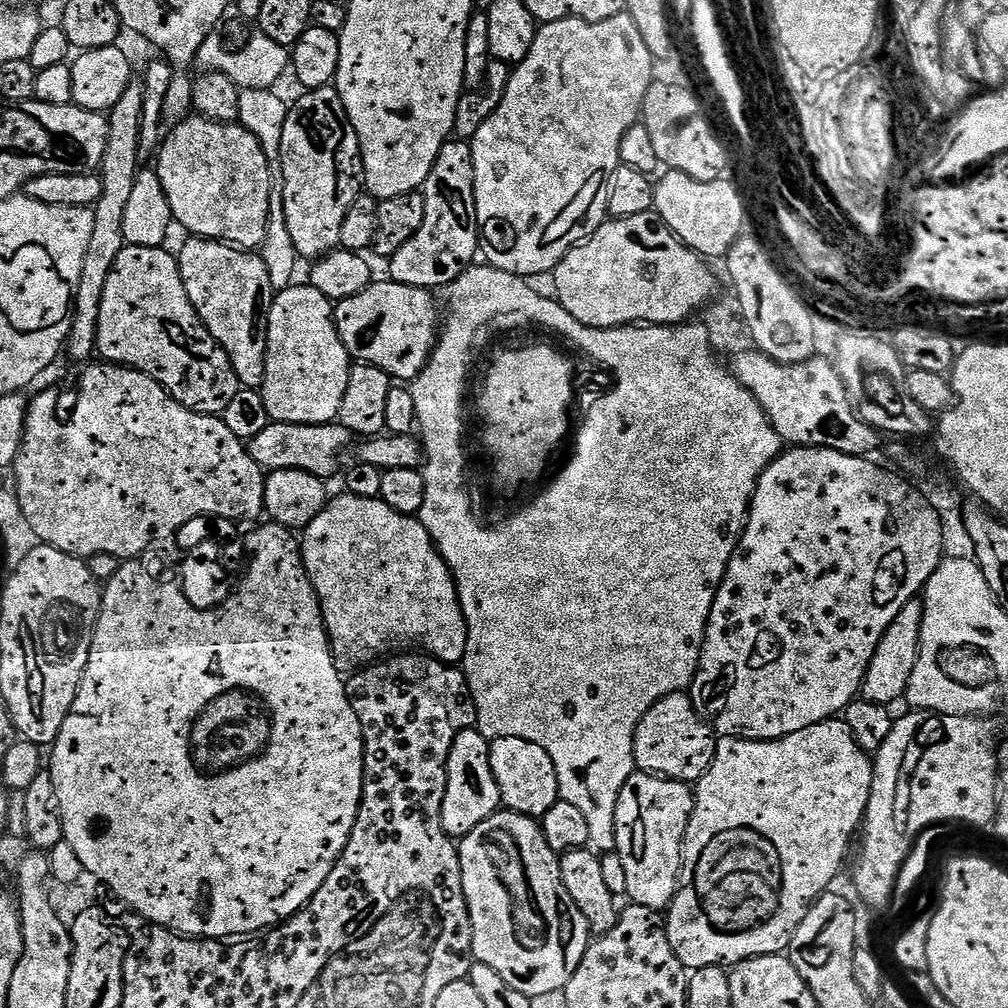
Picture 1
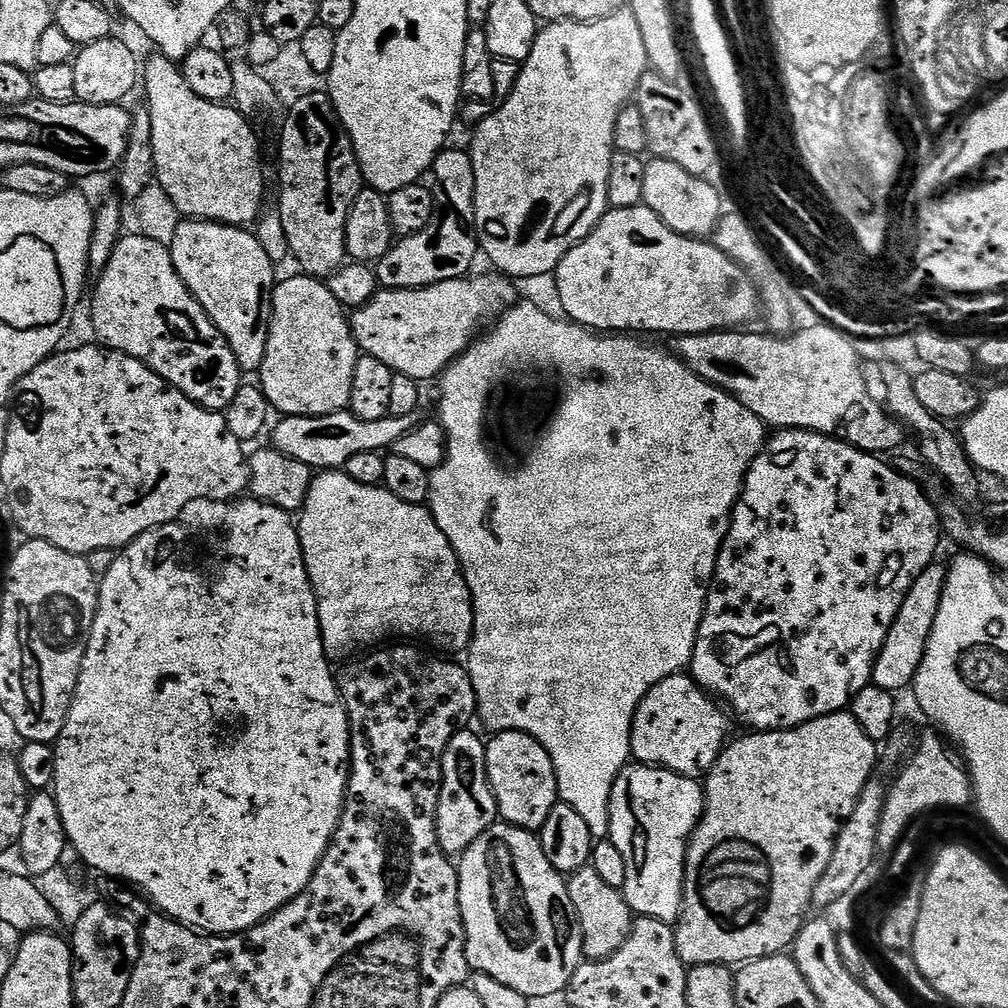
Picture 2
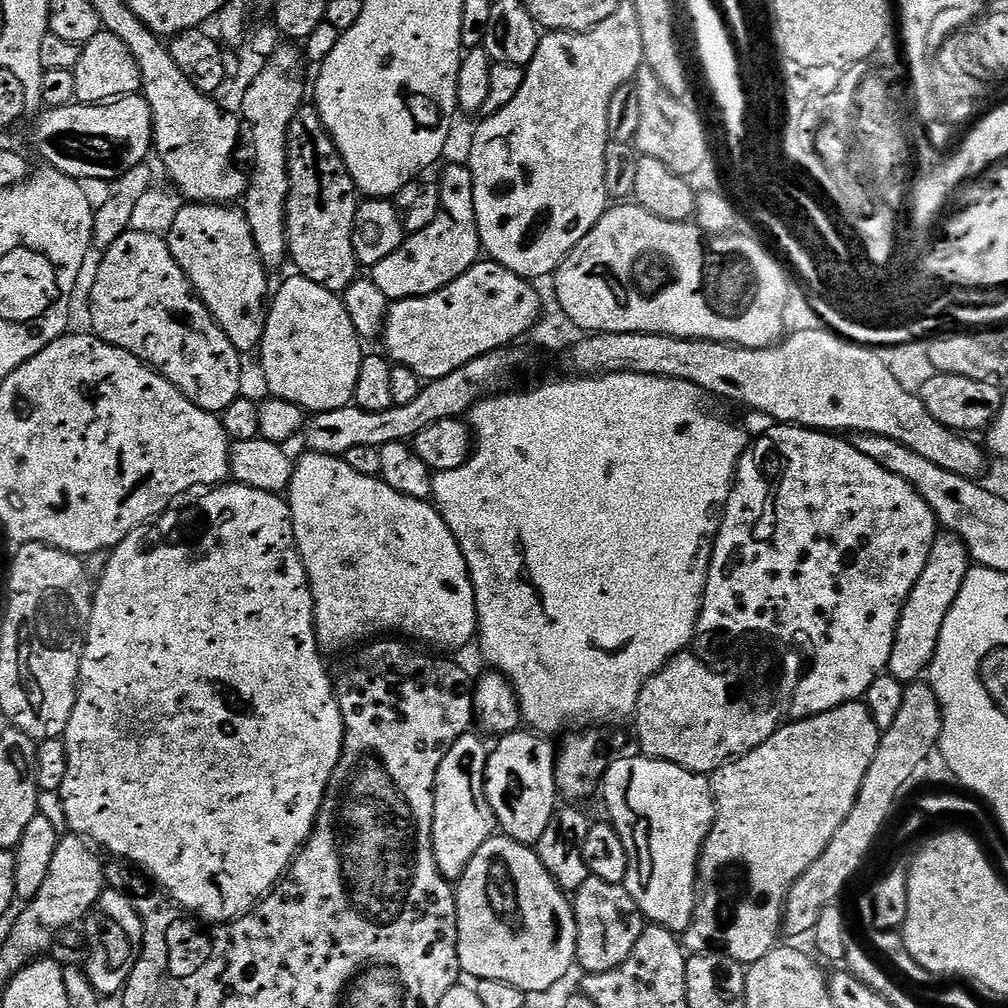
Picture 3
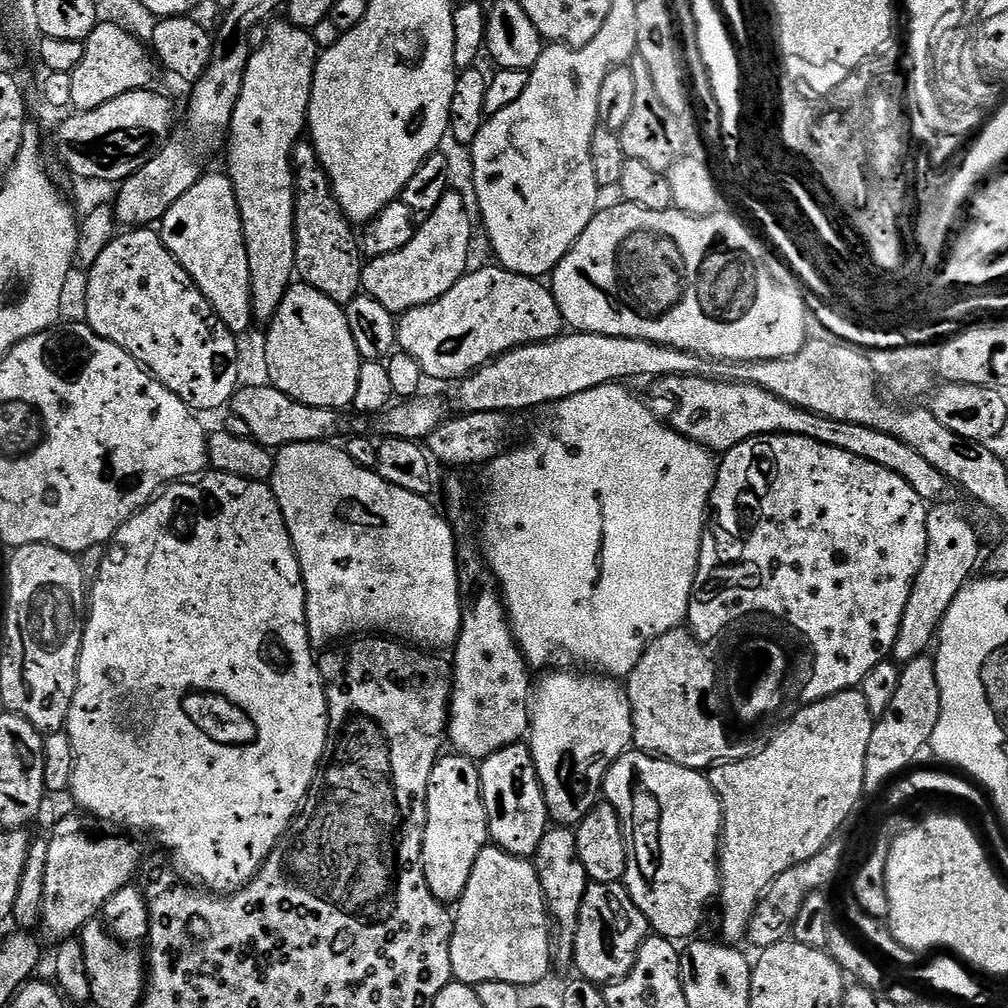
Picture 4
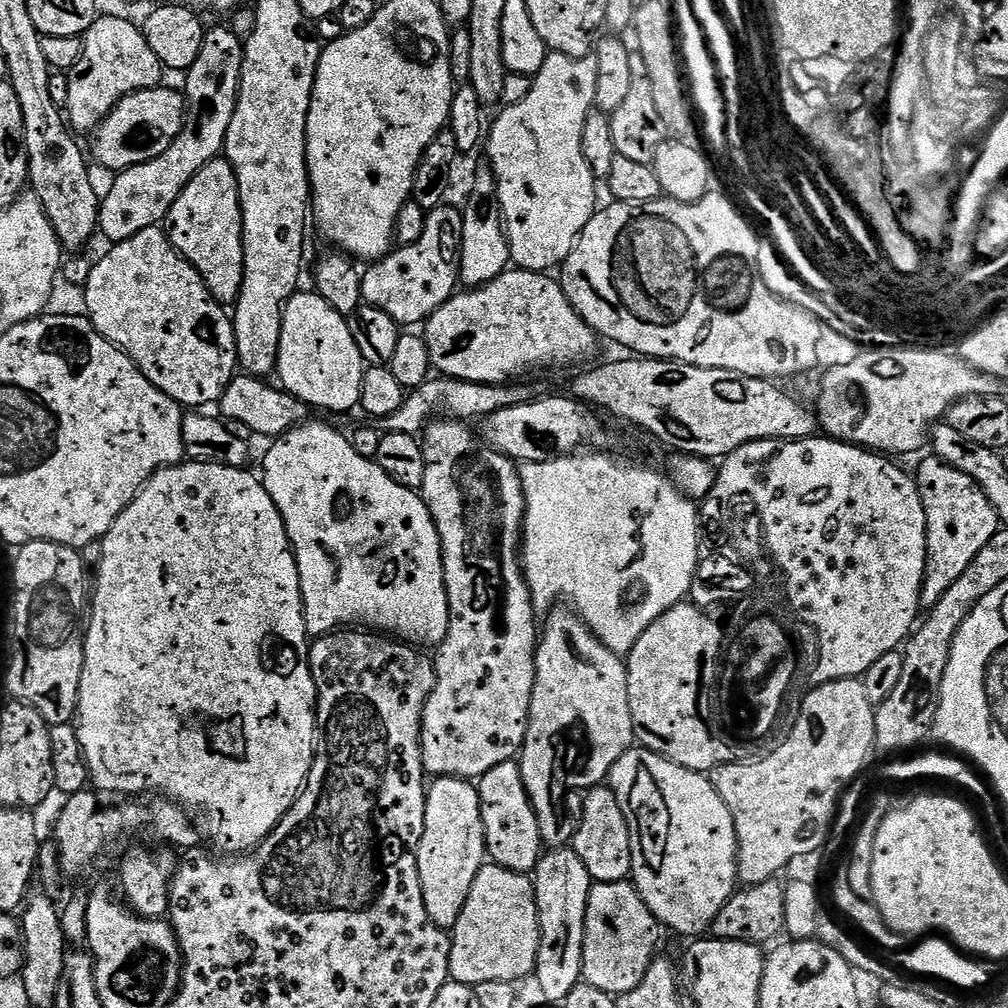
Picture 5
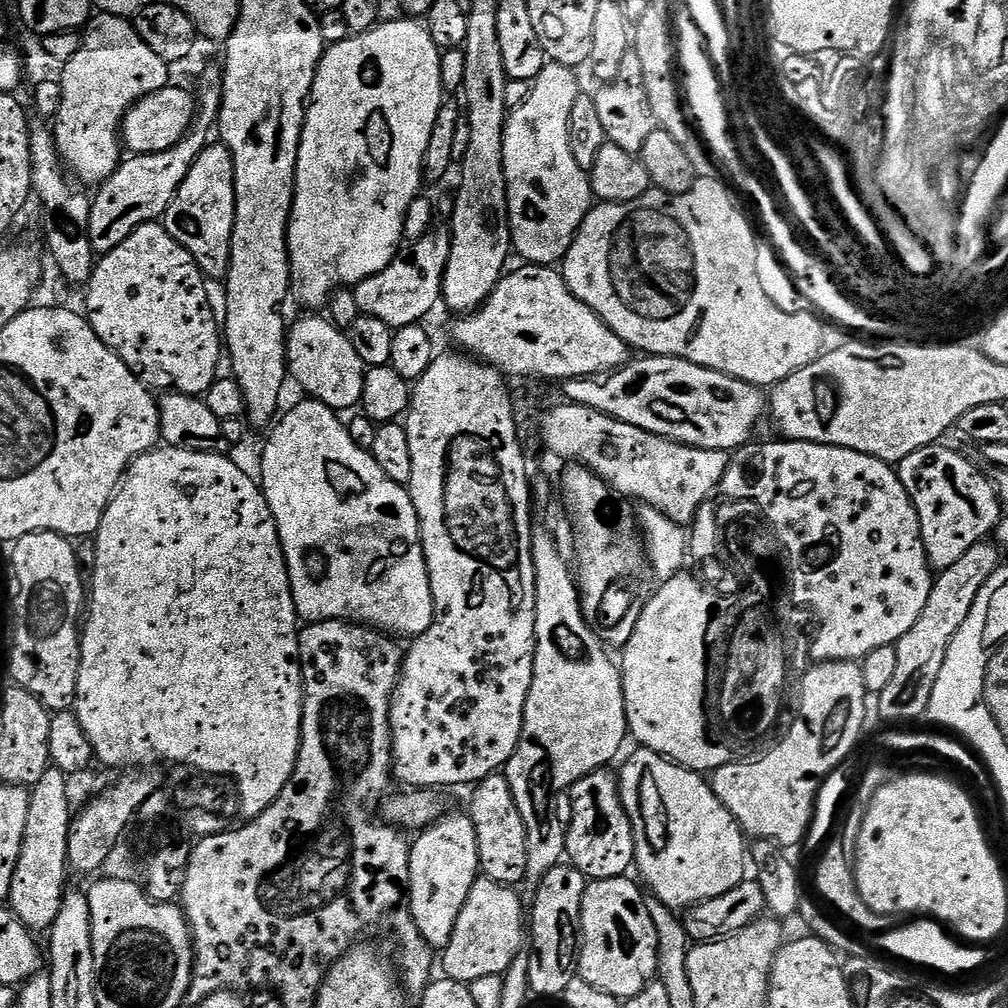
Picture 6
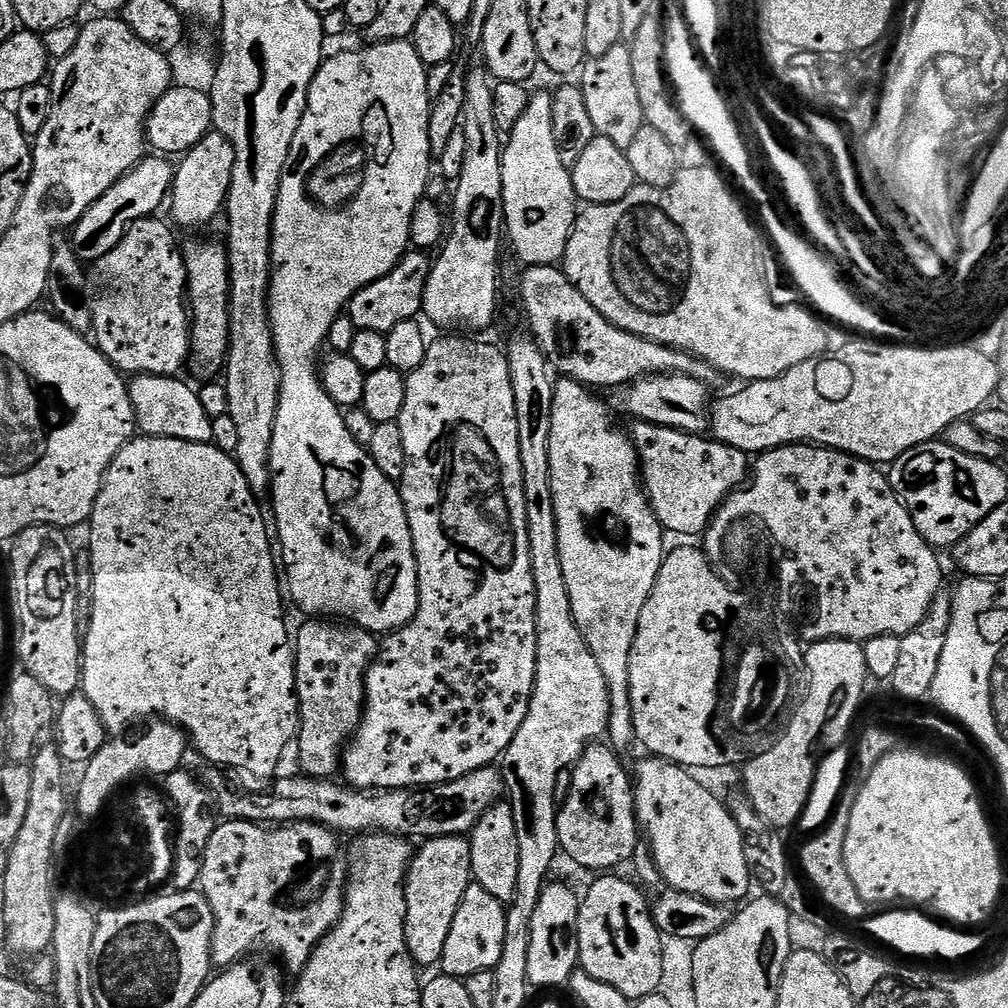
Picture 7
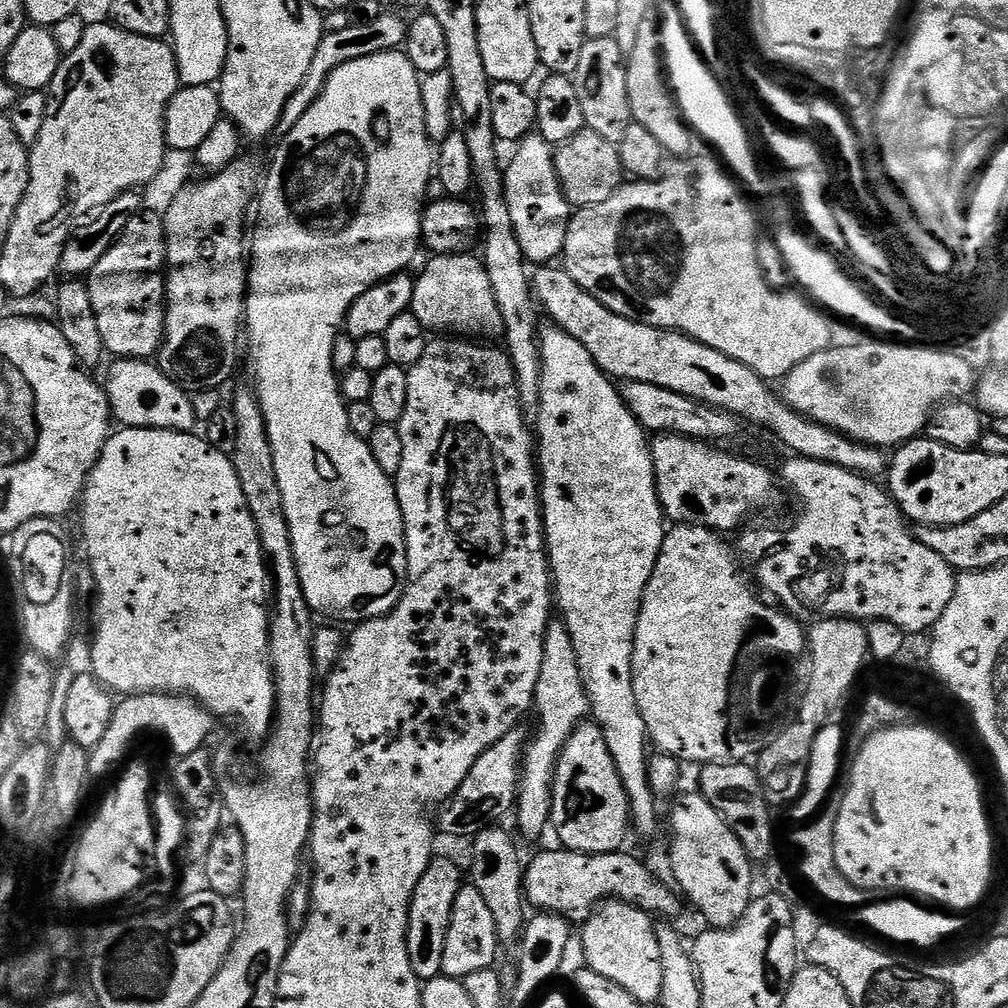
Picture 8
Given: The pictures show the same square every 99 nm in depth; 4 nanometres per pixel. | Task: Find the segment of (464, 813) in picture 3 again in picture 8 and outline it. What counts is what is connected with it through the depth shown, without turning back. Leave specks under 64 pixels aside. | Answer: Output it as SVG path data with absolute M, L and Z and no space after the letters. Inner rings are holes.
M433 859L432 865L422 874L410 902L408 915L408 953L410 966L421 982L434 979L442 973L442 950L446 950L446 930L454 910L454 898L462 886L460 868L452 860Z

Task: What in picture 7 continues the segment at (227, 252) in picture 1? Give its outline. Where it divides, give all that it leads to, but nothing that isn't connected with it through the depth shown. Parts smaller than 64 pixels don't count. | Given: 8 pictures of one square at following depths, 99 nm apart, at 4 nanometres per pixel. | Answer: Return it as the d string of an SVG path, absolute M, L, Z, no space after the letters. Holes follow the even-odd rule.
M210 131L198 146L194 146L189 152L183 153L178 167L174 172L172 191L170 193L170 208L172 204L172 216L176 219L175 227L180 228L204 228L216 215L225 211L228 202L228 191L230 182L234 178L234 146L221 132Z

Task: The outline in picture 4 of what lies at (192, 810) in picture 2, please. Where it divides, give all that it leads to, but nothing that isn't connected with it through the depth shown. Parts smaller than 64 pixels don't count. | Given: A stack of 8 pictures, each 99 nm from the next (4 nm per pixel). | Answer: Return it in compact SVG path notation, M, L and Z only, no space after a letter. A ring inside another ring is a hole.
M212 470L199 482L177 482L167 485L157 495L155 500L151 500L147 506L140 509L139 512L135 512L122 525L107 545L107 550L108 557L106 558L106 562L102 566L98 578L90 588L90 611L87 613L84 625L84 641L82 642L80 661L78 662L78 674L76 675L76 693L74 694L74 702L70 706L70 714L68 715L66 725L68 737L74 746L74 758L76 759L74 762L70 796L73 796L85 808L83 811L89 817L97 816L98 819L105 820L108 824L117 824L120 827L117 829L120 830L133 828L136 832L153 832L156 835L157 842L166 851L172 852L173 858L176 859L177 866L175 865L175 867L189 881L199 885L201 889L213 894L239 892L251 880L255 880L258 870L264 865L268 855L275 850L280 839L288 833L288 828L292 825L292 821L299 816L300 810L304 806L304 801L308 798L308 791L312 789L312 784L316 781L316 774L324 762L324 753L328 750L328 692L324 688L324 679L320 673L317 653L314 651L308 637L304 579L300 573L300 563L296 557L296 551L292 548L292 539L290 538L290 530L286 526L286 518L278 506L276 496L267 483L258 480L247 480L241 476Z

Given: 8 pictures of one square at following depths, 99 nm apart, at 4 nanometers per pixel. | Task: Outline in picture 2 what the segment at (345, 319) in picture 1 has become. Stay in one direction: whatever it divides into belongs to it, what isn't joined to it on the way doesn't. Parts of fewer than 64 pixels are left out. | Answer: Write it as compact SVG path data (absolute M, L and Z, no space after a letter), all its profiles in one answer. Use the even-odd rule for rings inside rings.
M488 270L485 276L476 275L438 282L425 288L386 288L377 291L370 302L351 313L350 323L356 347L363 355L386 362L386 366L390 366L396 374L406 374L406 378L414 378L418 382L435 381L453 360L472 347L477 337L485 331L484 324L491 325L517 303L516 288L512 285L515 283L509 277L496 270Z

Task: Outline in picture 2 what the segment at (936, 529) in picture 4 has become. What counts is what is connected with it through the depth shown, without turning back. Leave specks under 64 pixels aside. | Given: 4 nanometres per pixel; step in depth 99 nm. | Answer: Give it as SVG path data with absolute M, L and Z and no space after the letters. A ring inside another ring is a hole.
M940 562L929 564L910 586L890 630L886 634L886 642L872 666L871 683L882 690L900 694L904 687L911 685L918 674L918 666L922 666L922 658L926 654L926 646L930 642L930 634L934 630L934 618L938 618L938 606L942 602L942 590L948 577L947 567Z

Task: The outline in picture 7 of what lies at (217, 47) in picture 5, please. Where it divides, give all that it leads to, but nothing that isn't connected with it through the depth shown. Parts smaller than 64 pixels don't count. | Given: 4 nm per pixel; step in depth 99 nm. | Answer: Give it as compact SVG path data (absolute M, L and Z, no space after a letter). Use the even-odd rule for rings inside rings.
M152 154L134 165L121 180L114 182L94 206L82 214L82 218L74 225L70 232L72 248L84 262L95 262L110 254L118 242L128 233L128 227L139 220L146 220L157 215L160 207L165 207L172 191L174 179L174 164L171 159L161 158Z

